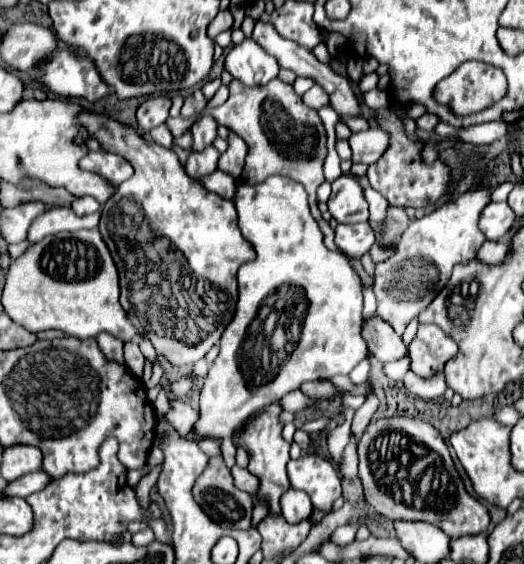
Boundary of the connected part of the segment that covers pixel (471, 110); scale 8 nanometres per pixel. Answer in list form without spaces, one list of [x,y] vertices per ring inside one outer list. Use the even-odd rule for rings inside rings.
[[[465,62],[463,66],[459,66],[459,70],[455,70],[451,76],[447,76],[445,80],[437,84],[433,98],[439,104],[449,106],[453,114],[469,116],[493,106],[497,100],[505,96],[505,92],[507,92],[507,78],[501,68],[485,64],[485,62]]]

